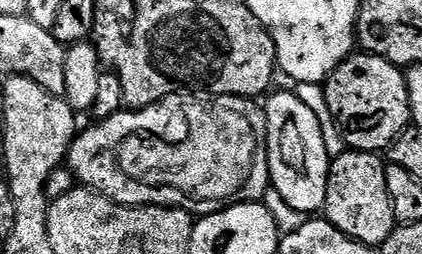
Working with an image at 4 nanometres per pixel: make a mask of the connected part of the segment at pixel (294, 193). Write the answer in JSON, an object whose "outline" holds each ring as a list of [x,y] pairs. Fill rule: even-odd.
{"outline":[[[270,93],[264,99],[265,153],[269,156],[269,181],[283,200],[306,216],[324,211],[331,153],[317,114],[293,94]]]}

